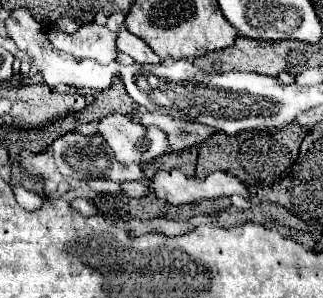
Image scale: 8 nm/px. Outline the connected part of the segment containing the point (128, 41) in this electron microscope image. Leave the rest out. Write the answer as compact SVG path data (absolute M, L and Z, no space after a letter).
M124 27L118 33L118 51L128 53L136 63L148 63L148 65L160 65L162 63L162 57L152 53L150 47L140 37L132 35Z

